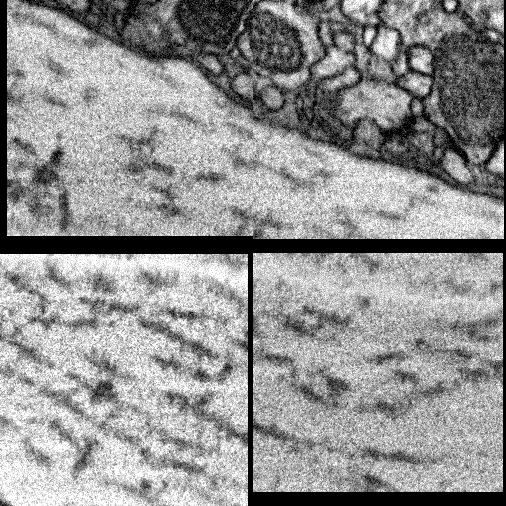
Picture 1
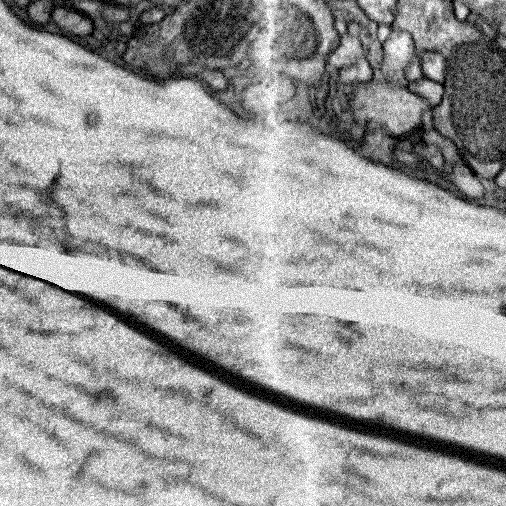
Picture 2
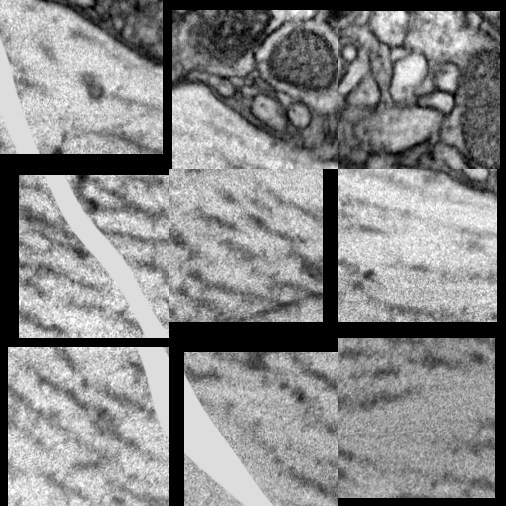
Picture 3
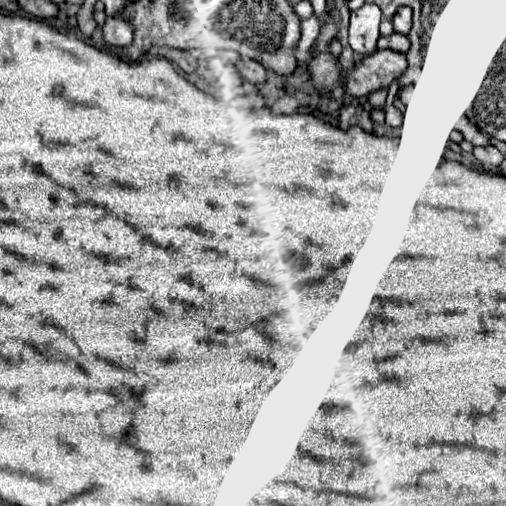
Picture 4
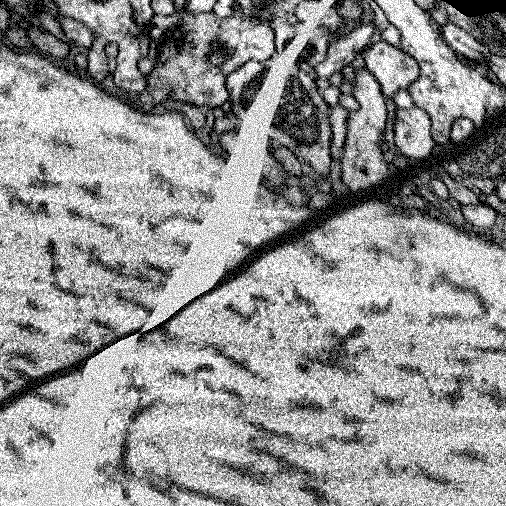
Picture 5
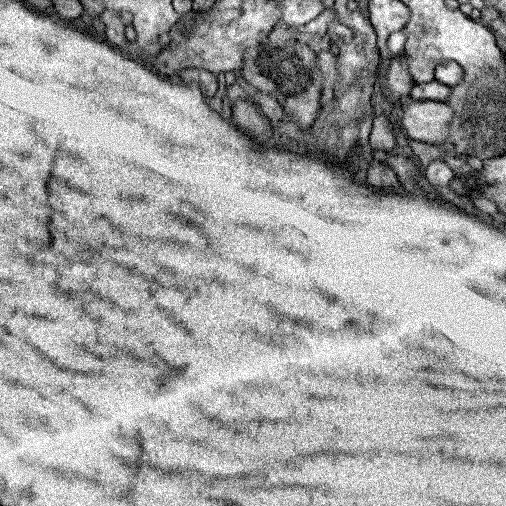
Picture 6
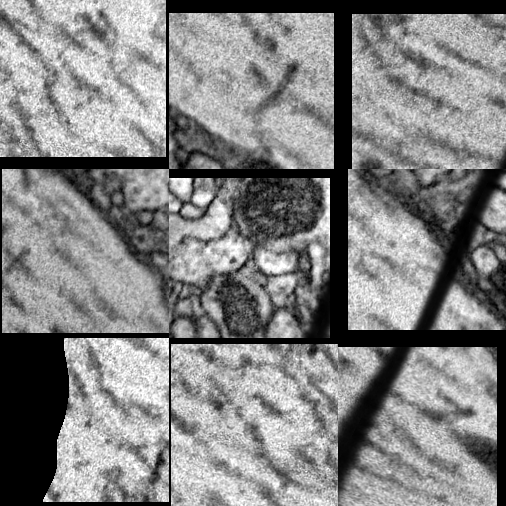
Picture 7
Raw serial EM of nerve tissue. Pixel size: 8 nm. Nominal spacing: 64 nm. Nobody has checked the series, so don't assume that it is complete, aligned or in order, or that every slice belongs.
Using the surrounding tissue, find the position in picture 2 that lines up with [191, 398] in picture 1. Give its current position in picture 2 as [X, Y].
[195, 390]

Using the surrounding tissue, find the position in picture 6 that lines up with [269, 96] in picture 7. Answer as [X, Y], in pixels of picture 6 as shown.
[133, 474]

